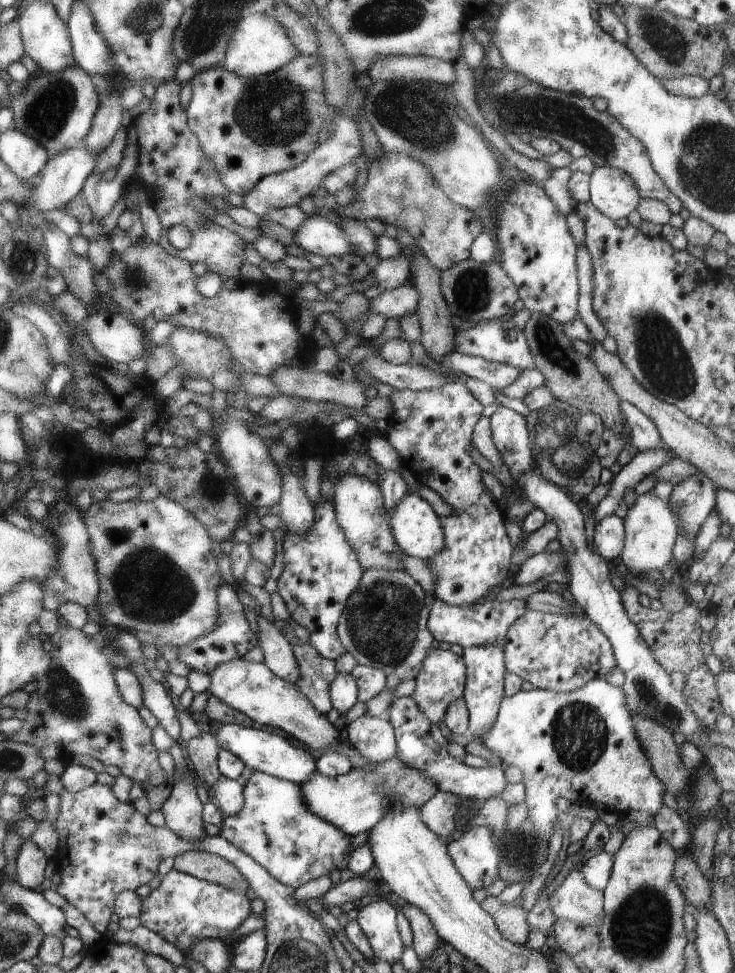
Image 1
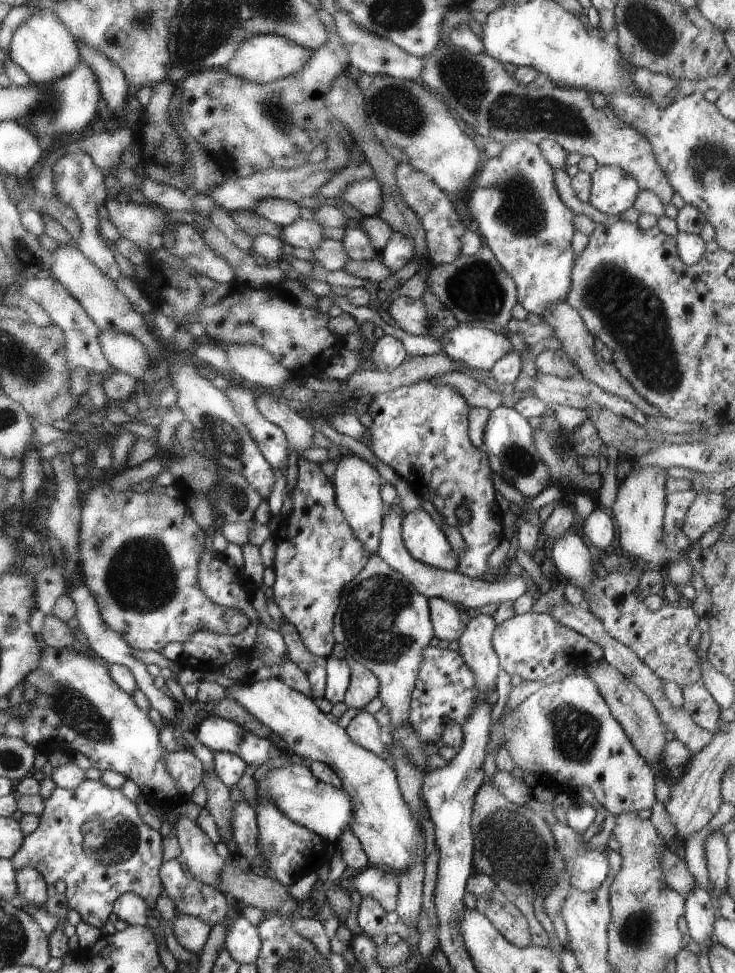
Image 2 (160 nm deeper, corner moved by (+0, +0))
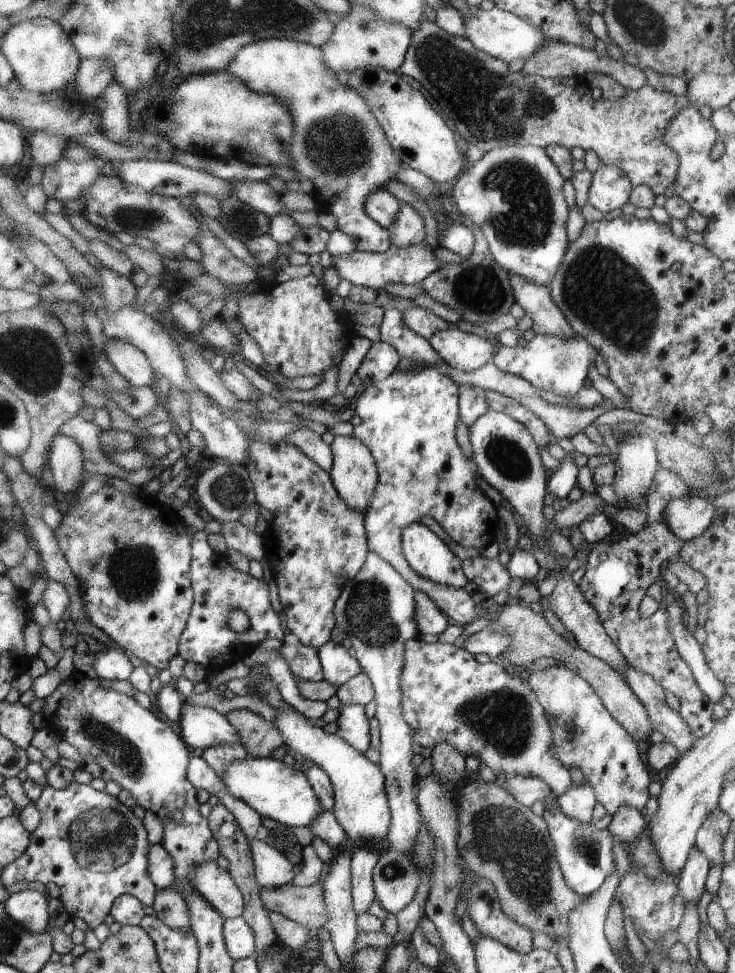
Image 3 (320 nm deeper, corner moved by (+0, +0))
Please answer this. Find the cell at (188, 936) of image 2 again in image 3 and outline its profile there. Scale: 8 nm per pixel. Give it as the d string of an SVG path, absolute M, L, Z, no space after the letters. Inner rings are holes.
M170 885L157 889L152 903L154 914L172 928L191 933L191 920L183 896Z

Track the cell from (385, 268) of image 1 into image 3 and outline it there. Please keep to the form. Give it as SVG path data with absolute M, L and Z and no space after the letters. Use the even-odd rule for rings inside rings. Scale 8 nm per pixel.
M402 203L394 224L387 230L392 247L405 247L422 243L426 236L423 218L411 204Z

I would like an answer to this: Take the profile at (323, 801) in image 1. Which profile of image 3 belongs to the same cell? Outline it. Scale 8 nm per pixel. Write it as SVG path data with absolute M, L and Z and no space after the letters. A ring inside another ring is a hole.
M252 757L236 759L226 770L225 775L220 777L217 789L221 794L230 793L238 801L246 803L253 808L262 818L272 818L284 826L313 826L314 820L320 814L326 811L320 806L313 786L307 781L304 773L304 766L290 767L282 761L273 757Z

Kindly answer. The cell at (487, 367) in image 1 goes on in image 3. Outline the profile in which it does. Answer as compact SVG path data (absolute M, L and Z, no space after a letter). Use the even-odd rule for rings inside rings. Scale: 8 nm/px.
M536 335L526 346L507 347L499 345L493 354L498 370L526 379L542 391L552 391L564 398L573 397L590 374L597 350L580 335L560 338L554 335Z

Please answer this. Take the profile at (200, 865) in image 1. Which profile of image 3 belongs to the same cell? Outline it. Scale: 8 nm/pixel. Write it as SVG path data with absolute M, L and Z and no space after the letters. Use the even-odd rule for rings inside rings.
M321 881L305 887L288 883L270 890L261 888L261 899L268 912L279 912L311 931L329 919Z

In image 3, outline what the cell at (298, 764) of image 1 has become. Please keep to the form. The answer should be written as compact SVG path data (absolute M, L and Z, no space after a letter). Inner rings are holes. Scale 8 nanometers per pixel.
M185 702L178 723L182 740L195 753L209 746L240 743L241 737L226 717L208 707Z

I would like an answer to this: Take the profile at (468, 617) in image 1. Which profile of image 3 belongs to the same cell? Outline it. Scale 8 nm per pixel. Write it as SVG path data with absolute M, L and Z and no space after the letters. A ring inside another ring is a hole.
M416 591L415 595L415 621L420 636L426 634L442 634L448 625L452 624L449 618L436 606L436 603L426 596L426 593Z

